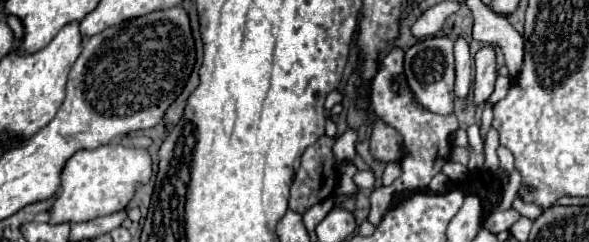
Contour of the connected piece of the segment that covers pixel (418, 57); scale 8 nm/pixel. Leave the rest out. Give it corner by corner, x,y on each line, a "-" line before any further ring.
429,37
405,51
405,77
411,87
415,101
421,107
427,107
431,113
449,115
453,113
453,81
455,81
455,67
453,67
453,41
449,37

